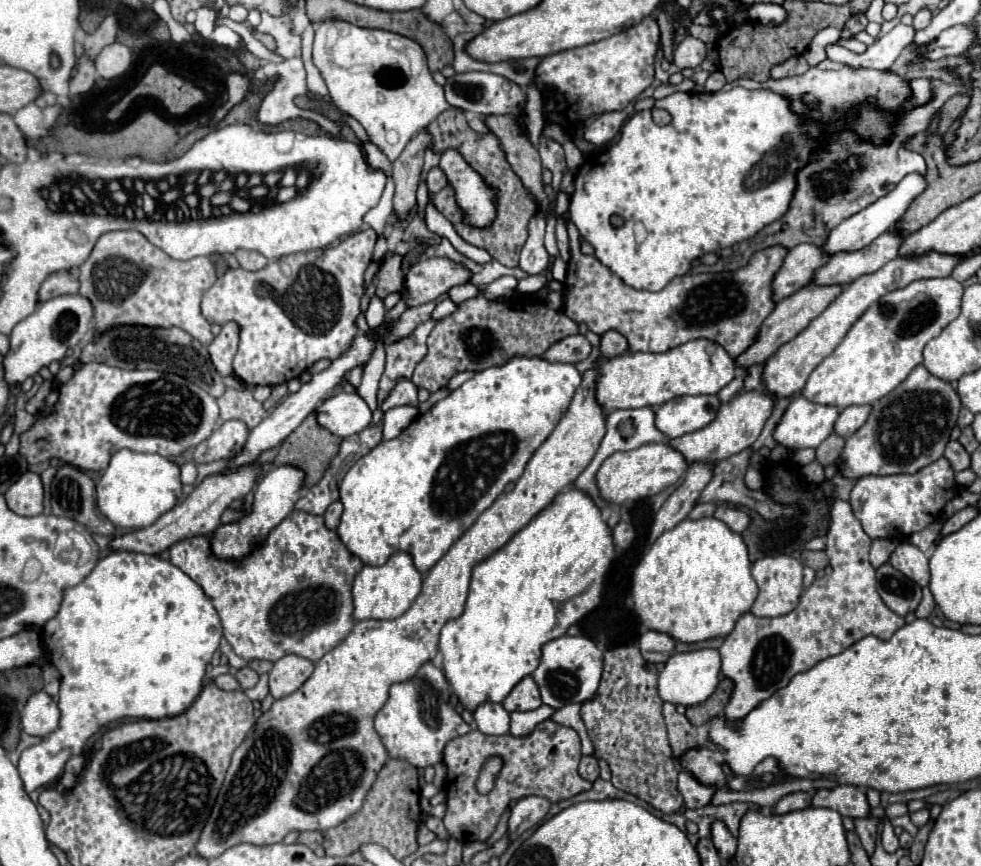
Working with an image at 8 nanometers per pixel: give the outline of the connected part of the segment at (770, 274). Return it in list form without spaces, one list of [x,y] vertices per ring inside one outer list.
[[[568,213],[562,215],[570,235],[570,261],[564,281],[564,313],[576,323],[586,323],[590,331],[602,335],[608,329],[620,331],[630,345],[630,353],[652,351],[662,353],[674,349],[686,341],[706,337],[722,345],[732,359],[742,355],[756,339],[762,321],[772,313],[774,301],[770,301],[770,281],[782,267],[782,257],[788,249],[782,245],[762,249],[738,271],[722,273],[686,273],[674,277],[662,291],[638,291],[618,279],[606,265],[594,255],[580,251],[580,233],[570,221]]]

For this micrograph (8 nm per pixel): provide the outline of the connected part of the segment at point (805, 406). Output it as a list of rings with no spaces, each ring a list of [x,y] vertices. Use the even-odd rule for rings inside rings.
[[[796,397],[788,405],[782,421],[774,429],[774,439],[786,449],[818,447],[834,433],[840,409],[834,405],[814,405],[806,397]]]

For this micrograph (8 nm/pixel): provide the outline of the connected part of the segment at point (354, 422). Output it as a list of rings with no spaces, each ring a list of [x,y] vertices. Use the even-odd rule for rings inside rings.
[[[338,393],[324,399],[318,409],[318,423],[338,437],[364,431],[372,421],[372,411],[358,393]]]

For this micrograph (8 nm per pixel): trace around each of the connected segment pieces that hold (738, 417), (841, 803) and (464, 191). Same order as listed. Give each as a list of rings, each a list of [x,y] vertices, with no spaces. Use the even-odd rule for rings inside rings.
[[[754,389],[754,391],[744,391],[738,397],[734,397],[730,403],[722,403],[716,419],[688,435],[682,435],[678,439],[672,439],[670,445],[678,449],[688,463],[694,461],[722,461],[726,457],[732,457],[744,449],[748,449],[760,435],[766,419],[772,415],[776,403],[776,395],[768,393],[766,389]]]
[[[838,785],[834,789],[820,789],[812,799],[814,807],[828,807],[838,811],[842,817],[866,817],[870,805],[866,793],[856,785]]]
[[[456,149],[442,153],[440,167],[456,191],[458,205],[466,213],[464,221],[474,227],[488,227],[496,215],[496,191],[484,183],[484,179],[466,163]]]

